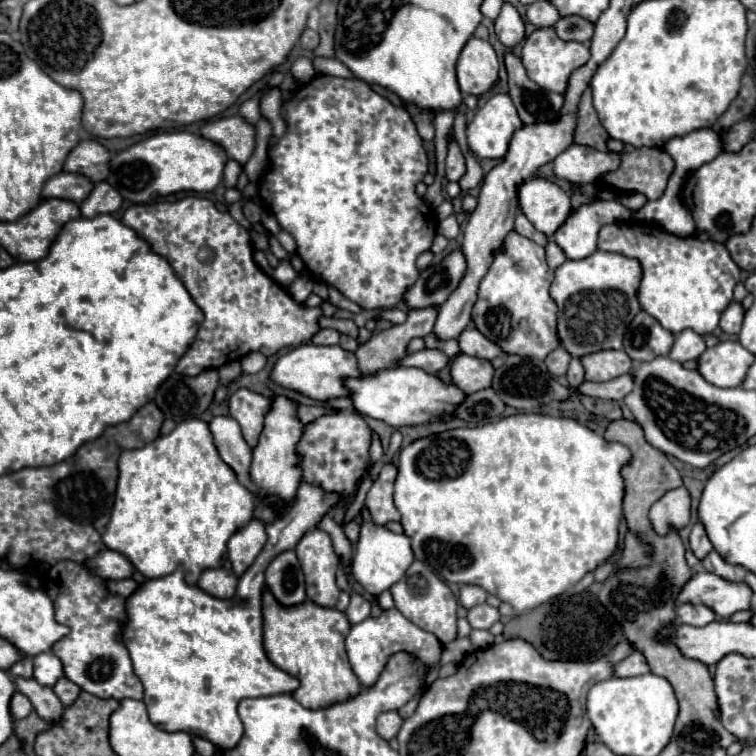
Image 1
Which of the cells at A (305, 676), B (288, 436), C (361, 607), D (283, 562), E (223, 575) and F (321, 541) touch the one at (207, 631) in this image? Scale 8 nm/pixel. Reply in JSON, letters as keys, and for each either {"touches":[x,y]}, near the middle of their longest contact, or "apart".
{"A":{"touches":[266,651]},"B":{"touches":[296,491]},"C":"apart","D":{"touches":[270,563]},"E":{"touches":[217,596]},"F":{"touches":[302,536]}}

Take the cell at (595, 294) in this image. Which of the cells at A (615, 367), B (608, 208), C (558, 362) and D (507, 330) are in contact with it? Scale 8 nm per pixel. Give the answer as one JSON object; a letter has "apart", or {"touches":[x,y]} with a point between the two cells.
{"A":{"touches":[599,350]},"B":{"touches":[582,258]},"C":{"touches":[566,351]},"D":{"touches":[556,306]}}

